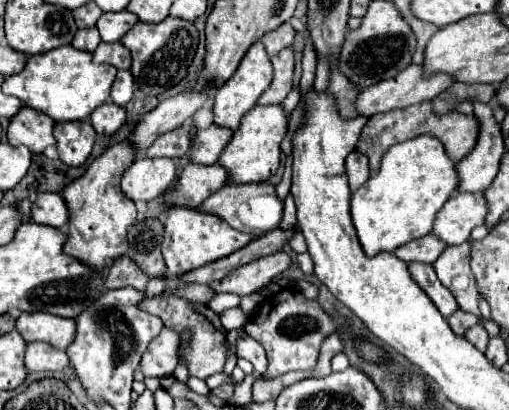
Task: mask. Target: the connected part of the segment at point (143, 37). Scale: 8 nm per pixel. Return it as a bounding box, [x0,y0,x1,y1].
[122,17,198,95]

